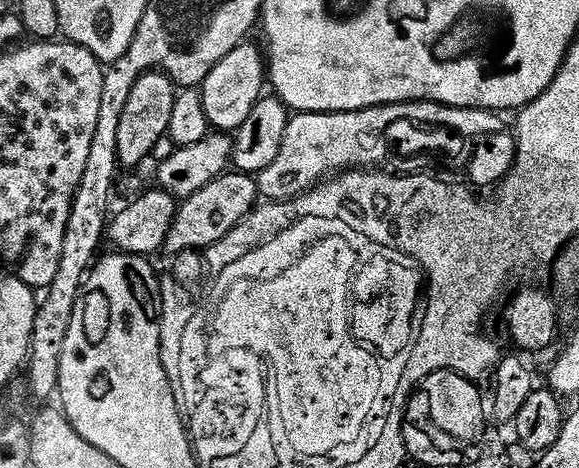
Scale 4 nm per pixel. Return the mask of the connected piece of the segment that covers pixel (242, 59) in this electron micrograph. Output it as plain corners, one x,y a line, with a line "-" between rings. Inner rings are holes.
253,42
241,43
208,77
200,84
204,113
211,128
222,133
234,133
248,118
248,113
263,94
262,86
268,83
268,64
263,52
252,45

